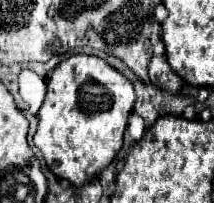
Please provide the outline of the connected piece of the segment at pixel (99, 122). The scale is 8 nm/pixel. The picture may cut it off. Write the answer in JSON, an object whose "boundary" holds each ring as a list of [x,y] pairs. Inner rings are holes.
{"boundary":[[[73,55],[61,61],[47,81],[47,97],[37,113],[39,127],[33,137],[53,175],[67,179],[75,187],[97,177],[123,145],[133,103],[135,91],[129,79],[103,59]]]}

